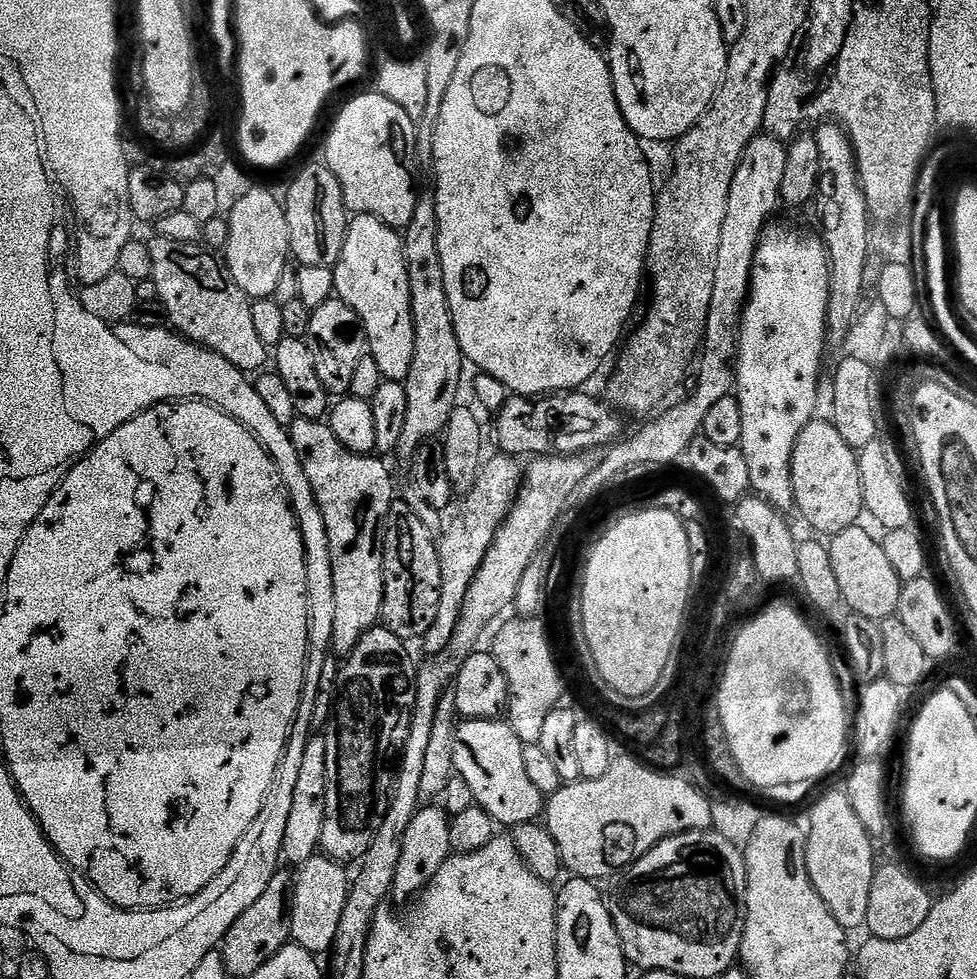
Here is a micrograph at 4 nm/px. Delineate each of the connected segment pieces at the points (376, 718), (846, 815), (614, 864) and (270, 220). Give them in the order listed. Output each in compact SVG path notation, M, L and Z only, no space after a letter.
M377 626L370 629L354 646L354 650L339 665L339 672L336 680L335 704L332 705L331 719L328 727L323 733L326 742L326 810L325 824L322 826L320 848L332 859L339 862L346 860L359 861L363 857L364 851L374 842L374 834L382 826L382 822L388 813L388 805L392 803L392 789L396 783L396 773L400 763L400 753L404 750L404 743L408 741L408 731L412 728L412 711L416 708L416 678L418 675L418 664L412 661L412 656L408 653L409 645L403 640L399 640L389 628Z
M844 790L838 792L825 791L816 801L812 813L806 823L806 870L810 874L810 882L814 890L826 902L830 914L838 918L838 922L846 930L852 928L863 929L868 923L868 911L870 910L870 886L874 882L874 874L878 867L878 859L872 853L873 837L869 836L866 826L851 806L850 798Z
M616 758L602 778L565 783L555 794L547 797L546 826L554 836L554 842L558 842L558 854L562 854L565 869L572 876L601 882L607 876L615 877L621 870L627 869L666 838L683 832L711 829L713 801L704 797L690 781L676 775L680 774L665 774L644 762L639 764L636 760Z
M252 186L246 195L234 201L231 208L232 213L226 216L229 242L222 251L229 274L252 300L275 297L278 278L282 278L282 270L290 264L290 230L281 197Z

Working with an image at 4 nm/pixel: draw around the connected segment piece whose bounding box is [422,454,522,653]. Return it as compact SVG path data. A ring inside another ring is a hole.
M496 454L496 457L483 461L476 484L471 492L463 497L464 505L460 513L443 529L438 540L440 549L440 565L442 566L442 602L438 602L438 618L434 618L434 626L422 637L422 645L428 652L443 653L452 640L456 623L462 610L462 602L466 598L466 590L470 590L470 582L478 574L498 530L504 524L516 495L520 492L522 468L517 457L507 454Z

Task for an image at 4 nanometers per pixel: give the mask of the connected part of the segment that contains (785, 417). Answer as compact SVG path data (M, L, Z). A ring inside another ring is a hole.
M769 223L760 236L760 244L754 254L752 267L752 285L748 291L748 302L744 305L744 314L740 318L740 356L736 359L736 389L734 395L742 406L742 438L738 445L741 454L746 458L747 469L750 474L750 489L755 495L762 497L770 506L785 514L796 508L796 499L792 489L792 459L794 446L798 442L798 434L806 430L806 426L817 415L816 403L820 400L820 367L824 364L824 348L828 338L827 304L830 298L831 268L829 268L828 251L823 239L803 240L788 224Z

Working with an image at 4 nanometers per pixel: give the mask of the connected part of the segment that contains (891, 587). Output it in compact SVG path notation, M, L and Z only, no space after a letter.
M860 527L843 528L831 537L832 542L827 545L830 560L841 588L841 601L845 605L848 603L855 615L869 622L883 622L896 616L902 581L894 566L890 566L890 558L886 558L883 543Z

